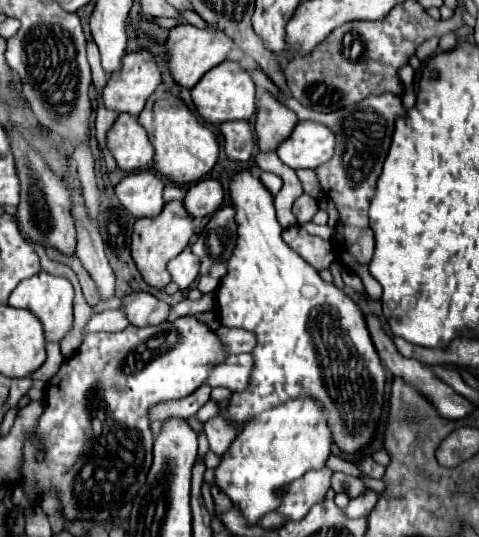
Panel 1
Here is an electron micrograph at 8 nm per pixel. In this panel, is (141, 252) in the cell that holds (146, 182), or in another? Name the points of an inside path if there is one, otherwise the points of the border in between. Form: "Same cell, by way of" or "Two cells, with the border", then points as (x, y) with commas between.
Two cells, with the border (137, 220), (141, 219), (142, 217), (155, 217), (156, 215), (159, 215), (162, 212), (165, 203)

